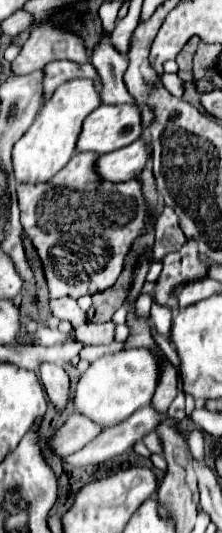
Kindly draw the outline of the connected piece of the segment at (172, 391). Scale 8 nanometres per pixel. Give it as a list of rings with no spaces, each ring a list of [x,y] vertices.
[[[170,361],[164,363],[166,367],[162,367],[162,377],[160,377],[160,383],[158,383],[158,389],[154,393],[154,399],[152,399],[152,407],[160,413],[164,413],[170,405],[170,401],[178,395],[178,389],[176,389],[176,369],[172,367]]]

